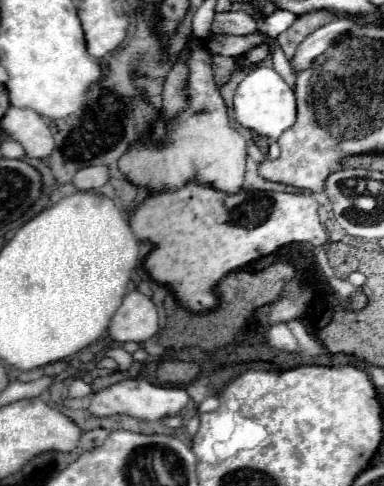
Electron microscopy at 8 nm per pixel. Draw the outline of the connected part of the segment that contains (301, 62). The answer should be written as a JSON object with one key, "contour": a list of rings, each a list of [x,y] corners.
{"contour":[[[336,18],[328,24],[324,24],[322,28],[314,30],[310,36],[306,36],[306,40],[298,46],[296,54],[292,56],[290,64],[294,72],[302,72],[308,70],[314,62],[316,56],[320,56],[322,52],[326,52],[340,36],[352,32],[356,28],[356,22],[350,18]]]}

